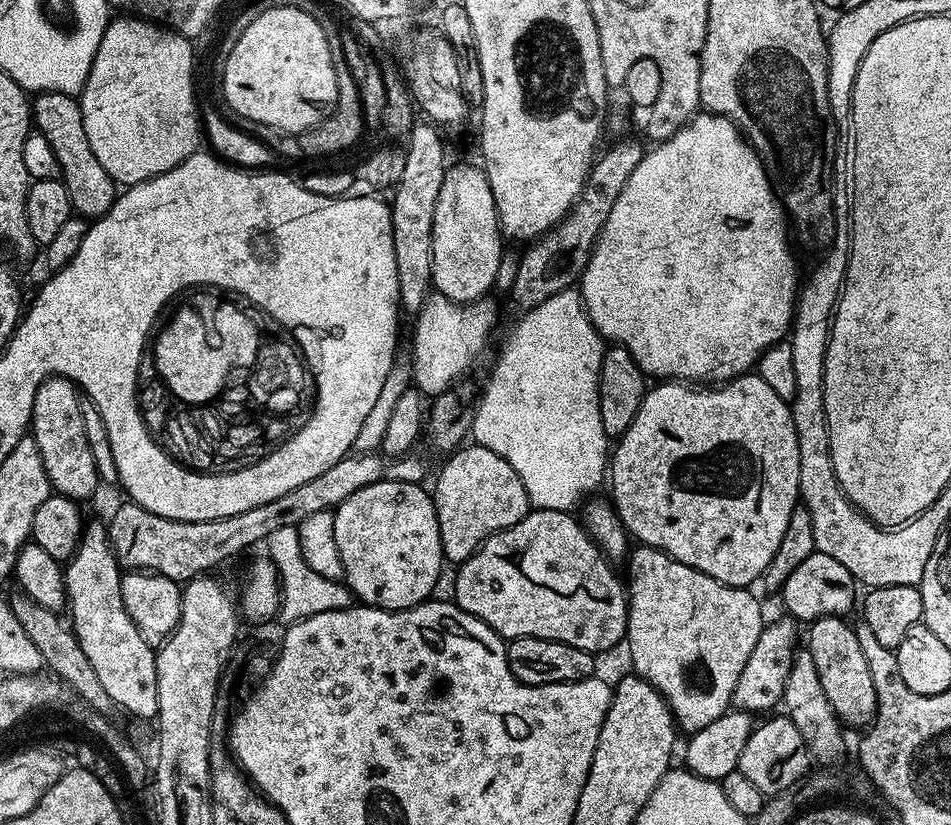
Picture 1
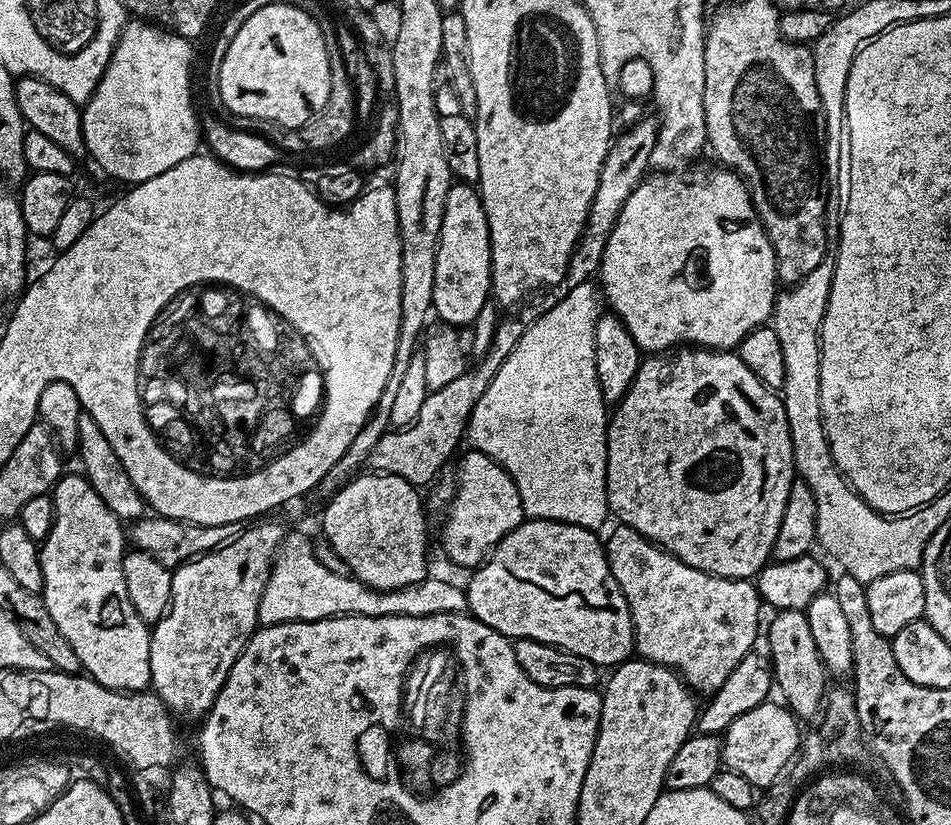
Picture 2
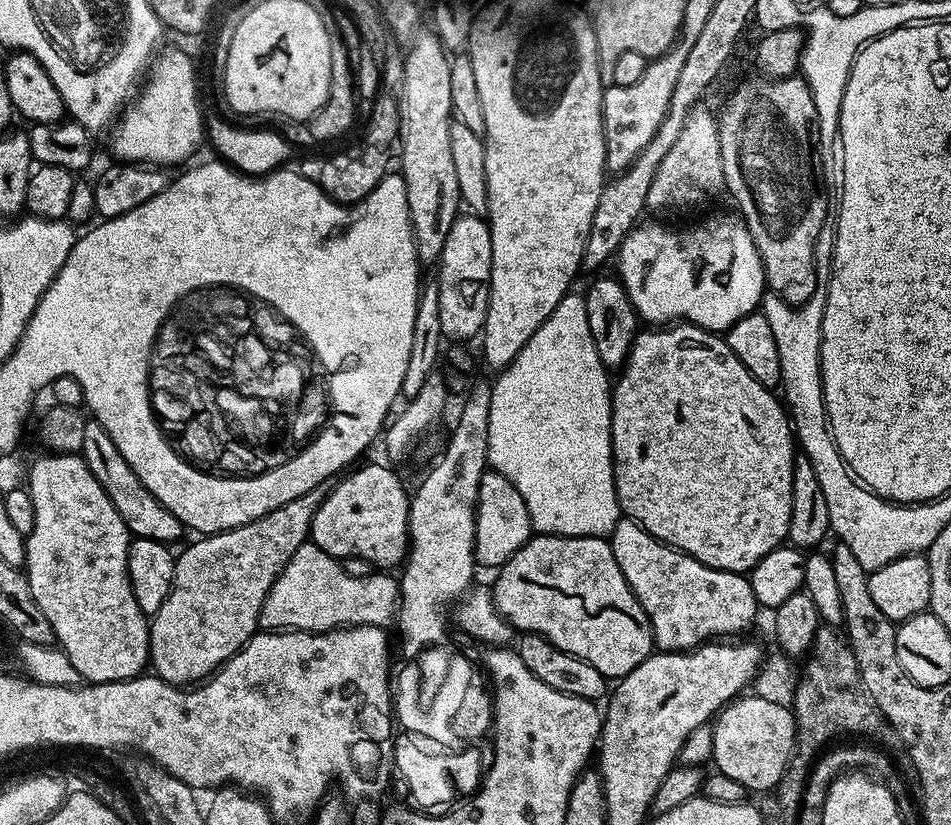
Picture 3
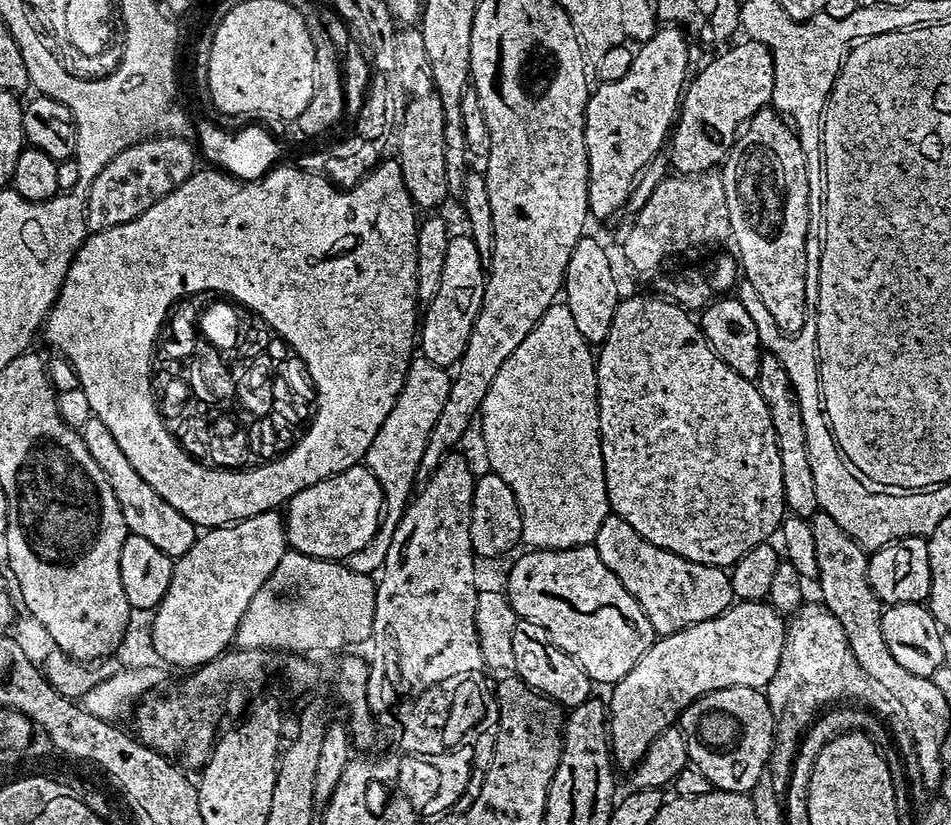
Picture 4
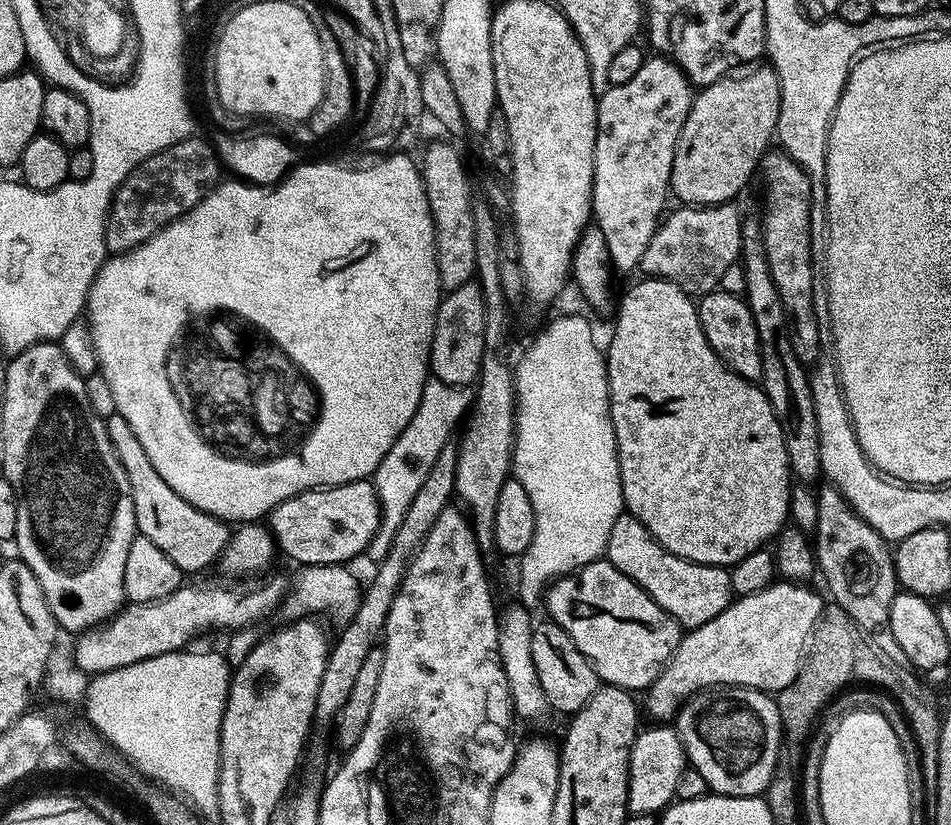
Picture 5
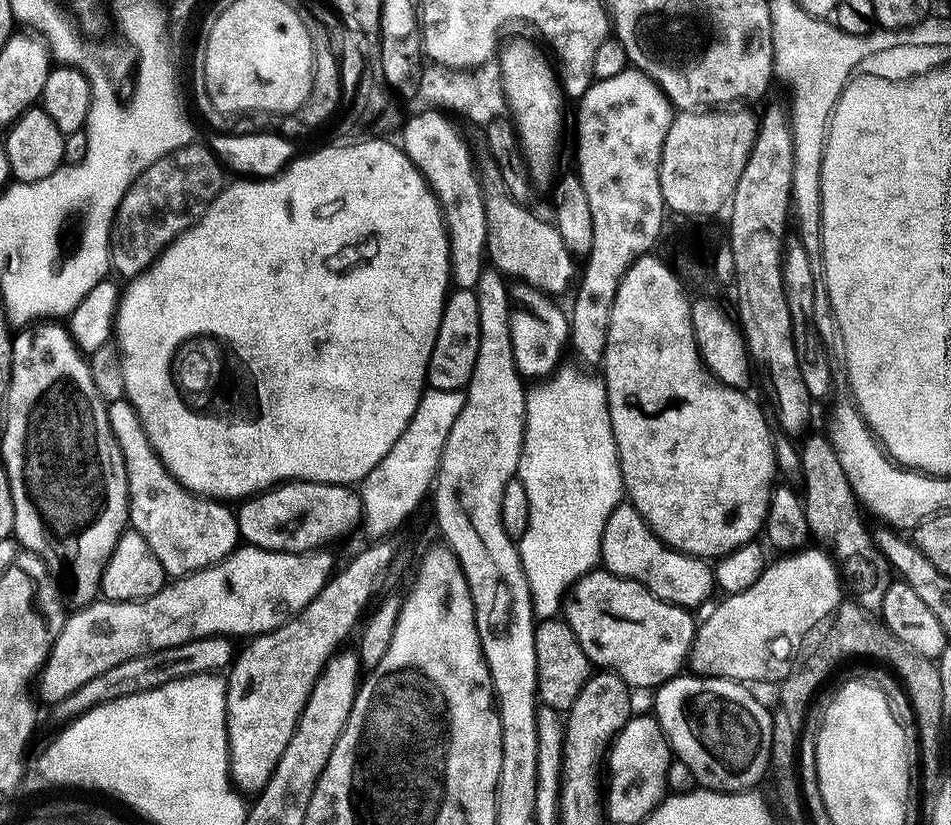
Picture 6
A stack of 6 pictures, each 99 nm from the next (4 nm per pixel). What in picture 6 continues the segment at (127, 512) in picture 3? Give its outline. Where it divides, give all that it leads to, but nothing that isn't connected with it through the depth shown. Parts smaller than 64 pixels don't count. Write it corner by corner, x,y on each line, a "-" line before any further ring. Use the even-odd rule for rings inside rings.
127,399
109,404
108,421
126,466
131,527
146,538
146,546
154,550
154,558
162,562
165,573
172,578
189,576
191,572
217,564
235,552
241,539
236,512
228,509
231,507
227,503
197,496
171,476
152,449
134,406

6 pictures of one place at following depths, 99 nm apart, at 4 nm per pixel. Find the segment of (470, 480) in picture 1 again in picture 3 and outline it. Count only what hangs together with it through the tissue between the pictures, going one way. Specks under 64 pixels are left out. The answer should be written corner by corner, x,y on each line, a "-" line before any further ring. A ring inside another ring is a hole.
491,470
485,471
480,478
476,498
476,536
472,550
477,565
484,568
499,569
533,535
532,519
522,502
522,494
514,490
505,476

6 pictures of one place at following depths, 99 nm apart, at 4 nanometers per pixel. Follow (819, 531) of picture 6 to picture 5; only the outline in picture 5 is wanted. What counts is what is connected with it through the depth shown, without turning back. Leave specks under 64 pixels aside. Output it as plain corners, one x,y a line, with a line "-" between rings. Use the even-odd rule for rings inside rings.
824,486
816,492
818,518
814,529
815,567
828,583
831,603
842,609
865,634
880,632
874,643
888,660
904,660
902,646
887,629
890,606
898,591
894,556
889,541
883,540
848,504
836,488

